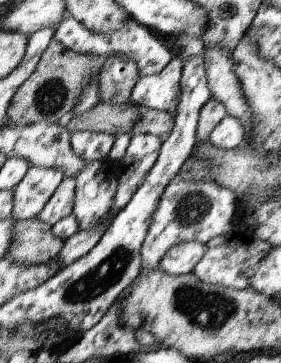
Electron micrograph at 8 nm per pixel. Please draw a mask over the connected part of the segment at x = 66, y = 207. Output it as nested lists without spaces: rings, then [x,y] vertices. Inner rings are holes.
[[[64,178],[56,194],[45,205],[44,210],[39,214],[38,219],[49,226],[53,226],[59,220],[67,218],[73,212],[75,202],[75,178]]]

